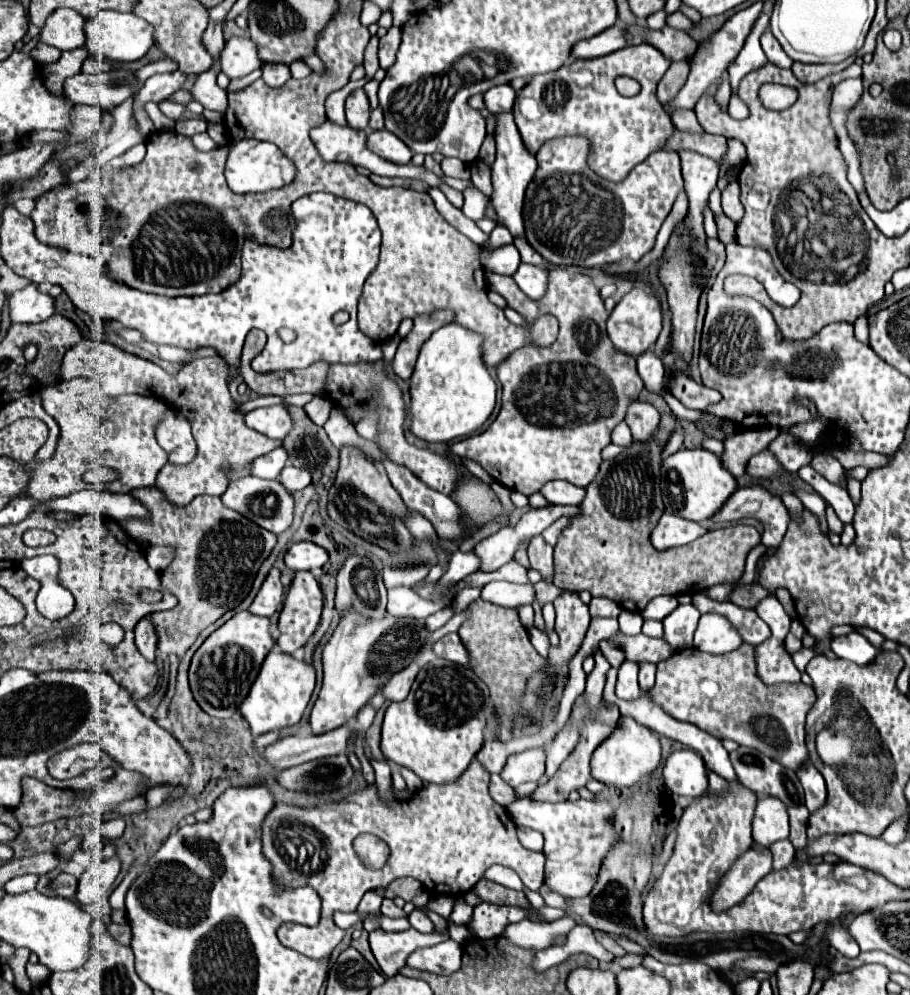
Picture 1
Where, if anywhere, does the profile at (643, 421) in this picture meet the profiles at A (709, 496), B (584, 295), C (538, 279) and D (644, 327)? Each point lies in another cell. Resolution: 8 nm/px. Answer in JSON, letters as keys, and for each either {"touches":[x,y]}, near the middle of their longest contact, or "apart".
{"A":"apart","B":{"touches":[628,408]},"C":"apart","D":"apart"}

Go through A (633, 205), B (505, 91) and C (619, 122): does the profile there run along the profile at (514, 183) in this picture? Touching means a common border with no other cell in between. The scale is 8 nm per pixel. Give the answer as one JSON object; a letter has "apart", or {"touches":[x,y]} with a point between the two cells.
{"A":{"touches":[524,196]},"B":{"touches":[503,111]},"C":{"touches":[520,135]}}

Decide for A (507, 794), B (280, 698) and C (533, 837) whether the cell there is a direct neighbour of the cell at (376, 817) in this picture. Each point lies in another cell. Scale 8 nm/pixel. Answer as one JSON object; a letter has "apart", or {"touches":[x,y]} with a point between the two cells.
{"A":{"touches":[489,791]},"B":"apart","C":{"touches":[531,849]}}

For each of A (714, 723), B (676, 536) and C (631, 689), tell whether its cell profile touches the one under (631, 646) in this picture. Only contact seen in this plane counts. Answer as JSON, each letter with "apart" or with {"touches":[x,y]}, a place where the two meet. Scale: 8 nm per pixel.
{"A":{"touches":[665,659]},"B":"apart","C":{"touches":[632,660]}}

